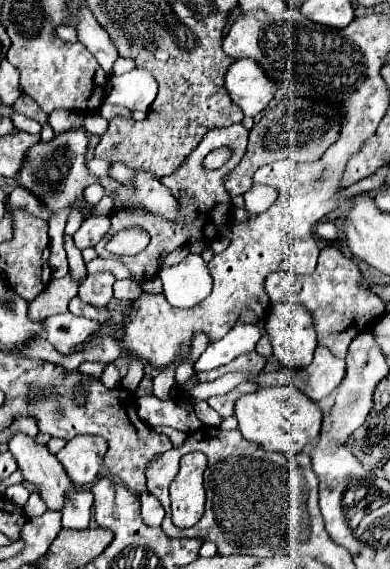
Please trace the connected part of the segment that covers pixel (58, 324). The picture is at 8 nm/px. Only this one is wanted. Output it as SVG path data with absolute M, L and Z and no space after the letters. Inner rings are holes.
M70 312L56 314L44 319L46 340L62 354L72 352L72 348L84 344L92 334L98 332L98 322L88 318L78 318Z

